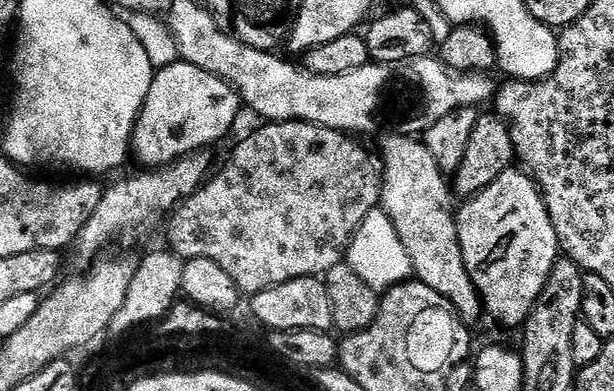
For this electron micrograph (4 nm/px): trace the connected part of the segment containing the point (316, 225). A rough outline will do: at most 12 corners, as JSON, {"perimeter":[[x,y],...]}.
{"perimeter":[[266,122],[168,216],[249,297],[346,262],[381,202],[352,134]]}

